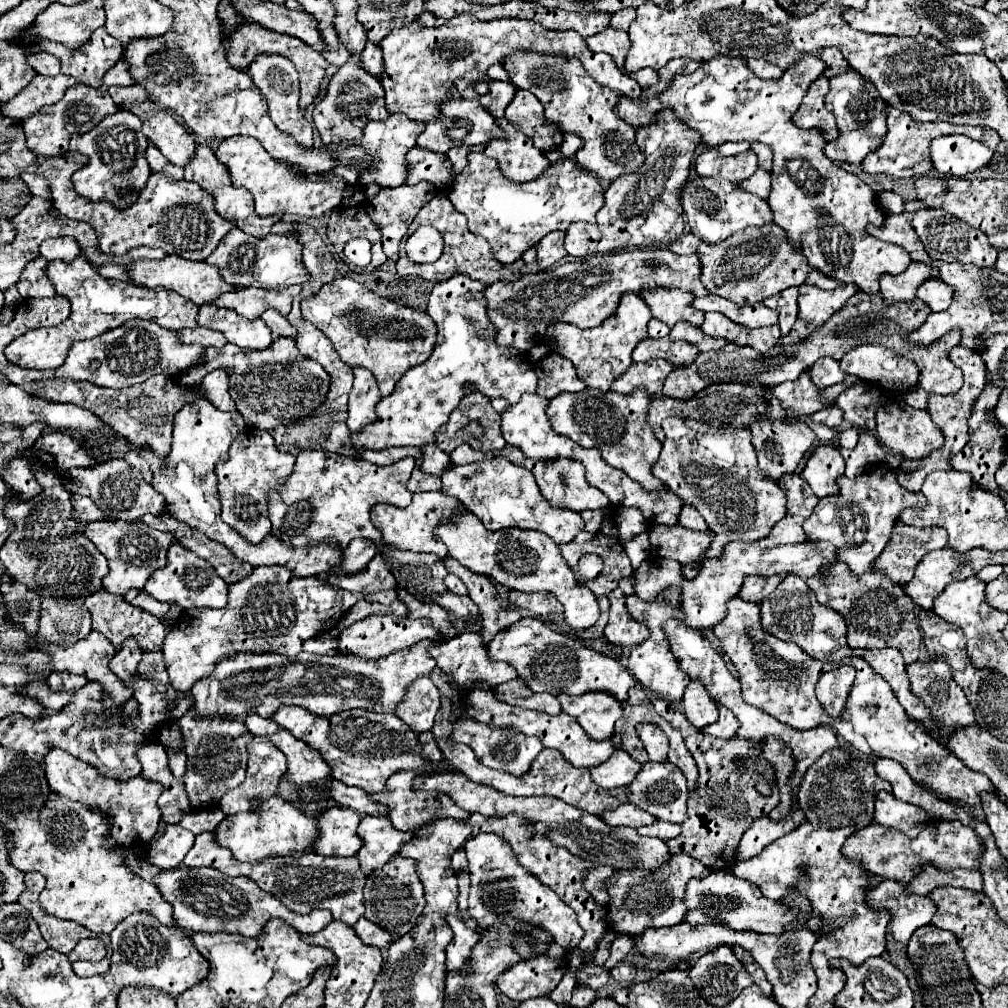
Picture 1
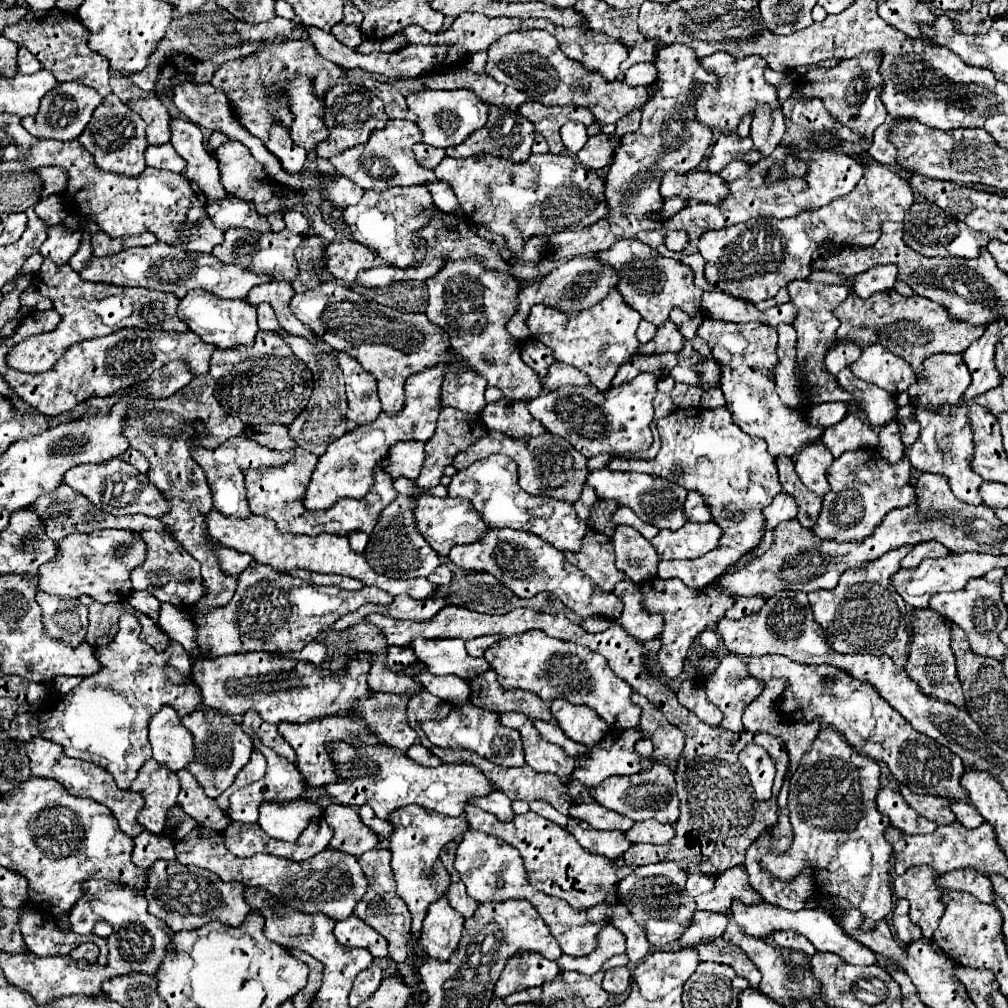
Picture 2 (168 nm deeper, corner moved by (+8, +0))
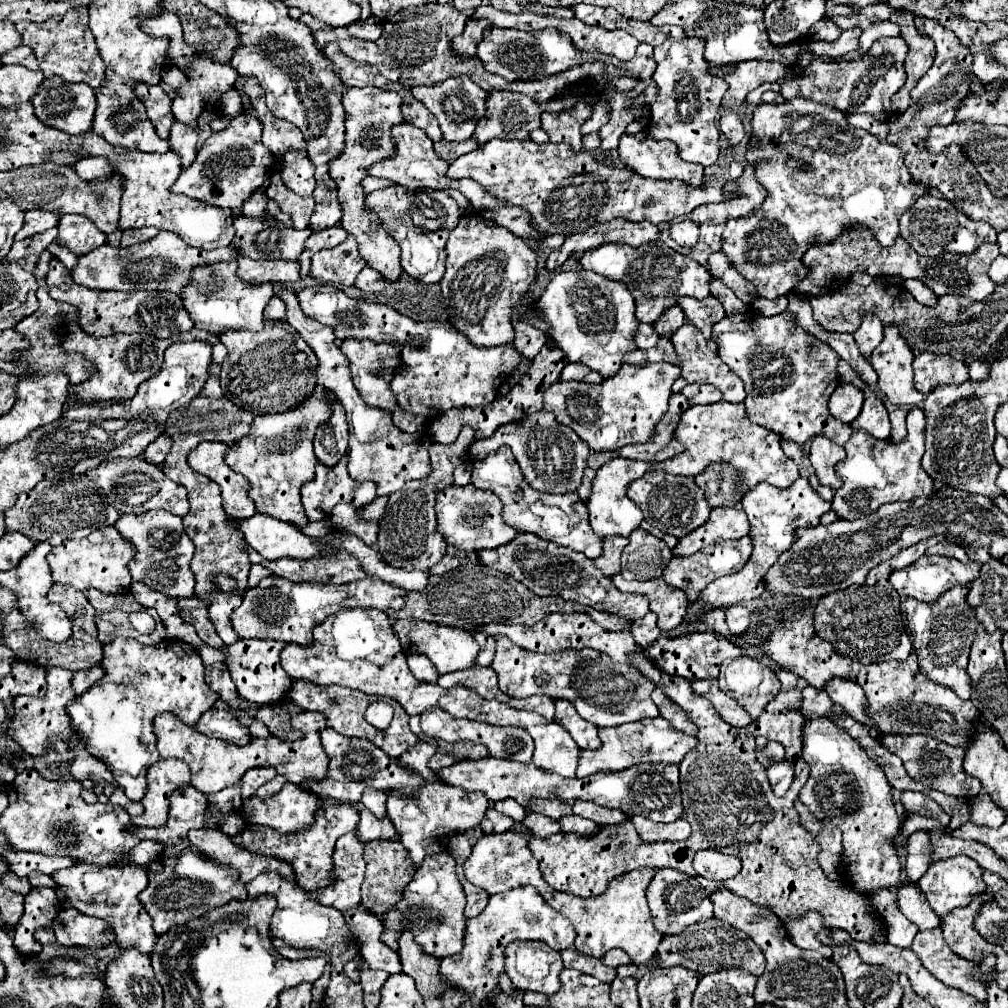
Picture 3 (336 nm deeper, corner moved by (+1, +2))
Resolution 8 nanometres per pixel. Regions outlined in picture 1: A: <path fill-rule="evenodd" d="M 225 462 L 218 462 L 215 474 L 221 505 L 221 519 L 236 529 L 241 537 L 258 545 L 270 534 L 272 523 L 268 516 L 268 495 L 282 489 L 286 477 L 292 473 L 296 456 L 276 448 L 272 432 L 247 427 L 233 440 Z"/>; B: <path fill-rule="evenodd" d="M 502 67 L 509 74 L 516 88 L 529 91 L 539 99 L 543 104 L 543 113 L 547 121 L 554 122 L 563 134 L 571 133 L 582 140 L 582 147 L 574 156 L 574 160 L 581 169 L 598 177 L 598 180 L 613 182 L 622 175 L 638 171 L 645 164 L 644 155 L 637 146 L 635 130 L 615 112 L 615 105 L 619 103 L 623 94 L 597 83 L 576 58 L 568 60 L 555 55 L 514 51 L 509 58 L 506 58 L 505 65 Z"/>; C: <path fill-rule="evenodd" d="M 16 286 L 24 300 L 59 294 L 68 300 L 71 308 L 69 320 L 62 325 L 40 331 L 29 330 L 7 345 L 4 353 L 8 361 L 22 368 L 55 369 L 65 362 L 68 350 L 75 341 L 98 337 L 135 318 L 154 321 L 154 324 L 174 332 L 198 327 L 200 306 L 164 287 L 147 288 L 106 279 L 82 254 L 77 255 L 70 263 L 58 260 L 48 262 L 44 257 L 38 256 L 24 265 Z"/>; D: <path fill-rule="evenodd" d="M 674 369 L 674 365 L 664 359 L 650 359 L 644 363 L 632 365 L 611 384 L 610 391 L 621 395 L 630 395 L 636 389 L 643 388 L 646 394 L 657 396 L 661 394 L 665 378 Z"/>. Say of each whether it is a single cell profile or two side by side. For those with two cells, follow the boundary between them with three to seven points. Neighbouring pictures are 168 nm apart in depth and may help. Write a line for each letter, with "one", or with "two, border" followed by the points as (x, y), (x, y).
A: one
B: one
C: two, border (48, 262), (45, 266), (45, 271), (56, 293)
D: one

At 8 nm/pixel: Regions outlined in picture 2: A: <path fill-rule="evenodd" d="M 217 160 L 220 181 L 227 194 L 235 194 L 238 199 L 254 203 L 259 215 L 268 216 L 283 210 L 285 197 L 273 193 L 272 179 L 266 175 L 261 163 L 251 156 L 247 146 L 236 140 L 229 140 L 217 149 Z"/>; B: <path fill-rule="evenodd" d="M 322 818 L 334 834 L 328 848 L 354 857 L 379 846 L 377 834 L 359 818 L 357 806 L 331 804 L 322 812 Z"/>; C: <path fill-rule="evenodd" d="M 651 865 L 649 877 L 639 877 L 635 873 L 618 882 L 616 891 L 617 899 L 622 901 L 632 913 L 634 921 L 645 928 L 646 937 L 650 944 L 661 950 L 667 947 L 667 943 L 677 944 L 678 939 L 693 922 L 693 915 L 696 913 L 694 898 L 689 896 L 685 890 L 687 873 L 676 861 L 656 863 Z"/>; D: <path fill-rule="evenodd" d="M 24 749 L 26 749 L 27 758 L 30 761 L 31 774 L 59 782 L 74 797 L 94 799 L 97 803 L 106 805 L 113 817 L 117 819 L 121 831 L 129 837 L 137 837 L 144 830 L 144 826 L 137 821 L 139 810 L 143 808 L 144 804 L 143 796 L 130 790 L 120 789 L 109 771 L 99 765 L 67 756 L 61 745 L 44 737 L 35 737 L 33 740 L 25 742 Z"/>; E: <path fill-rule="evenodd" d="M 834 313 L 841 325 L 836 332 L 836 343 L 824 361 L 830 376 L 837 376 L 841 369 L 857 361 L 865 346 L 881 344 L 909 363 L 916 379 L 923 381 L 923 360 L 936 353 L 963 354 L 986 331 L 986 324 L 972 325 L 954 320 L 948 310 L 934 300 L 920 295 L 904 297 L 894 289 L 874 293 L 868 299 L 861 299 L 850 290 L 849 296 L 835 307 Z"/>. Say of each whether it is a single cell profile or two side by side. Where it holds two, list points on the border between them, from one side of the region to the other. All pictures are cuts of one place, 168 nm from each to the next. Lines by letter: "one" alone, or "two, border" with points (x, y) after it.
A: one
B: one
C: one
D: one
E: two, border (836, 343), (840, 340), (852, 339), (861, 348)

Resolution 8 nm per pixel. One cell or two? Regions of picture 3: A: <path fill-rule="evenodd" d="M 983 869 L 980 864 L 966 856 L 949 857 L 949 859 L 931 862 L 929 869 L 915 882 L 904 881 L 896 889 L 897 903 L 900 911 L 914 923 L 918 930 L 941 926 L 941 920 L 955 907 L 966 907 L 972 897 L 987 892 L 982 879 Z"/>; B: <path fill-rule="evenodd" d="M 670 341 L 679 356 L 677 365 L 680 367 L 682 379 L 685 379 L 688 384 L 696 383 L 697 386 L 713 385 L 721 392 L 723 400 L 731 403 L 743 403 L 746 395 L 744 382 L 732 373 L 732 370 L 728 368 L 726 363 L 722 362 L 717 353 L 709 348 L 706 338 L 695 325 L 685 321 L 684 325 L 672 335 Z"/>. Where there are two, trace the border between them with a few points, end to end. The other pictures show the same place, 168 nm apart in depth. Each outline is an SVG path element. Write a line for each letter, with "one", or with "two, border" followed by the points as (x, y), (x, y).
A: two, border (915, 882), (915, 887), (924, 896), (929, 907), (940, 920)
B: one

